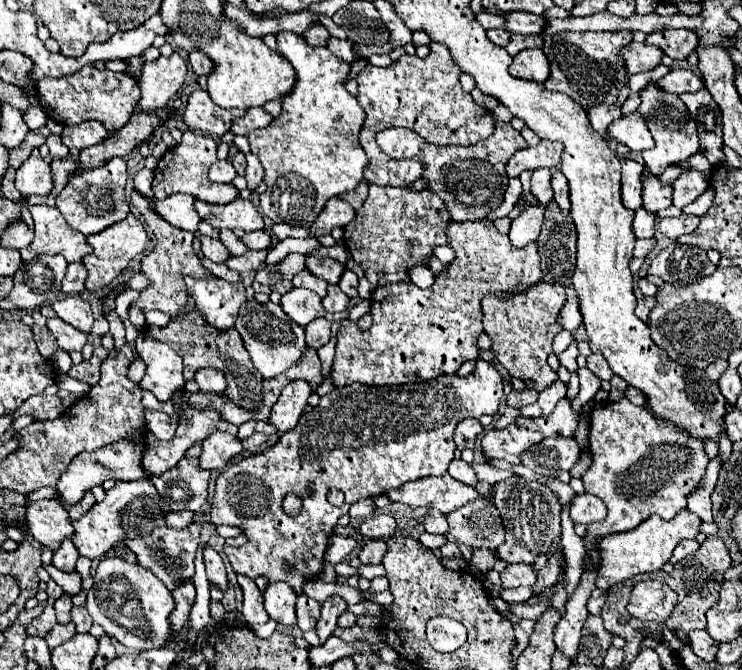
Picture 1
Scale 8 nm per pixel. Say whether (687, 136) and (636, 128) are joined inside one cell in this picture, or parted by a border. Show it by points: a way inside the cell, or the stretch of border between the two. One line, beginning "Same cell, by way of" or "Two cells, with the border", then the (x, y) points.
Two cells, with the border (638, 111), (646, 119), (648, 128), (650, 129), (650, 132), (652, 133), (652, 136), (655, 140), (654, 148), (643, 151), (642, 153)

